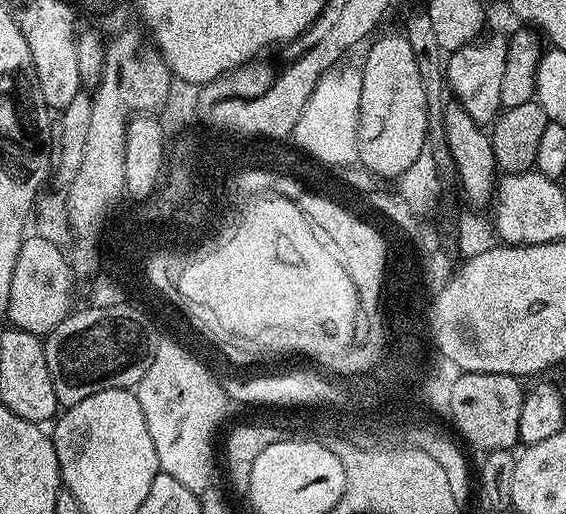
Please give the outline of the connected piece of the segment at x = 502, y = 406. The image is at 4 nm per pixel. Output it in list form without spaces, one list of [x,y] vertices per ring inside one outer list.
[[[466,373],[456,374],[456,379],[449,384],[452,393],[452,407],[449,414],[450,421],[455,422],[455,427],[475,447],[480,447],[480,452],[509,451],[519,443],[519,426],[521,425],[521,405],[525,394],[520,380],[514,375],[501,373]]]

